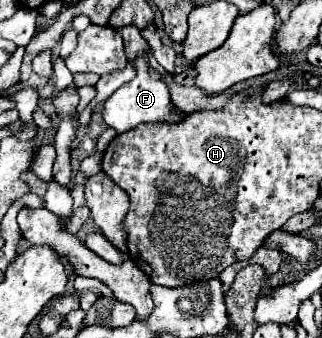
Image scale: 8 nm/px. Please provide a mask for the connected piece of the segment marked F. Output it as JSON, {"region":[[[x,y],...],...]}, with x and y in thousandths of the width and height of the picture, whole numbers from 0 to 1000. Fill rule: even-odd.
{"region":[[[422,169],[416,175],[416,198],[429,210],[429,222],[379,251],[366,269],[354,269],[354,281],[342,281],[323,305],[323,358],[335,376],[360,382],[366,393],[391,393],[404,382],[416,382],[429,364],[559,364],[578,340],[571,334],[553,334],[540,322],[540,305],[528,293],[528,275],[522,275],[522,257],[497,240],[497,234],[478,234],[460,222],[460,186],[447,169]]]}

